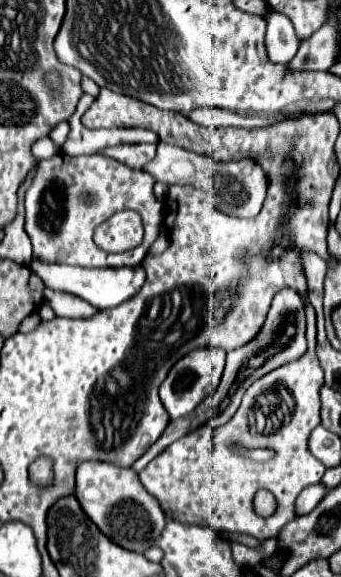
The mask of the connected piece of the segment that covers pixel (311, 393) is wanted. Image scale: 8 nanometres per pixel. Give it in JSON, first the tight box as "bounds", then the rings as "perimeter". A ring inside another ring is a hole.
{"bounds":[139,301,325,539],"perimeter":[[[307,301],[305,313],[309,343],[309,353],[305,357],[297,359],[295,363],[287,363],[255,381],[245,393],[243,403],[233,415],[231,423],[225,423],[225,427],[221,425],[211,431],[205,431],[205,427],[201,427],[187,433],[185,437],[171,443],[139,473],[143,487],[153,497],[157,497],[169,519],[189,525],[207,525],[211,529],[249,533],[255,539],[269,539],[275,537],[275,533],[279,533],[285,523],[297,517],[293,509],[301,489],[321,481],[325,465],[313,457],[307,441],[311,431],[319,425],[319,387],[323,385],[323,373],[317,365],[315,353],[316,313]],[[259,395],[273,397],[277,407],[275,413],[281,413],[281,427],[273,433],[251,433],[247,415]],[[233,447],[271,447],[277,449],[277,457],[267,463],[255,463],[237,455]],[[259,489],[271,491],[277,499],[277,511],[271,517],[259,517],[253,511],[253,497]]]}

